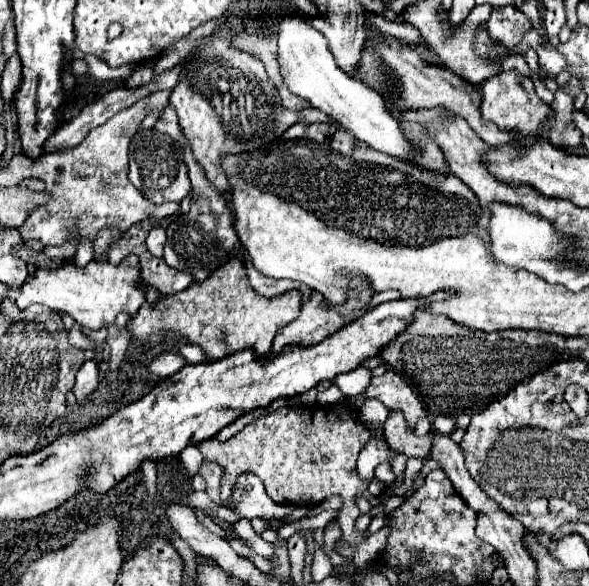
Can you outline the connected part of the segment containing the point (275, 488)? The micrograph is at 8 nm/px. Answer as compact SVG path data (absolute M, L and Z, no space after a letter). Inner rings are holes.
M344 399L328 407L316 407L316 411L304 405L282 407L246 425L246 429L236 433L232 439L224 443L208 439L198 443L198 449L206 461L214 461L222 467L222 487L226 485L226 489L232 489L238 475L254 473L262 479L266 495L278 505L306 507L310 503L318 505L330 495L340 495L344 505L337 521L342 535L350 541L350 545L358 545L366 539L366 535L354 531L360 511L352 499L358 491L368 487L368 481L358 479L354 465L366 441L368 429L362 425L356 407Z

